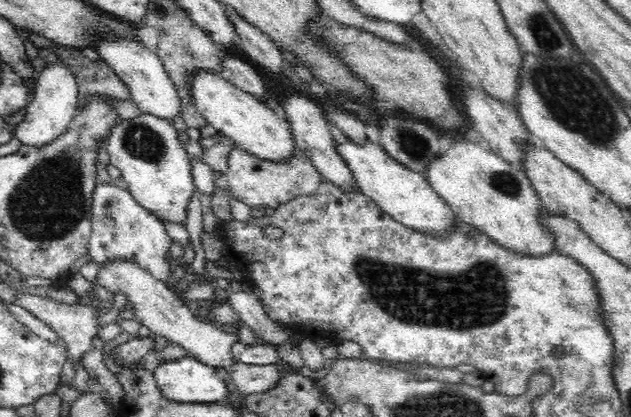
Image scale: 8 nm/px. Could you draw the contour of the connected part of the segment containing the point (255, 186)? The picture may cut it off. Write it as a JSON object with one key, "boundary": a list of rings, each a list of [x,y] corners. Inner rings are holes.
{"boundary":[[[235,145],[229,152],[228,171],[225,173],[232,195],[252,208],[277,208],[283,202],[297,197],[313,194],[321,185],[321,174],[311,162],[311,158],[299,148],[293,150],[292,156],[286,160],[265,160],[250,154]]]}

